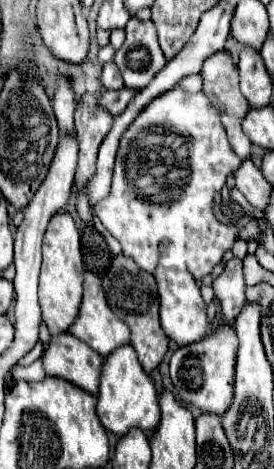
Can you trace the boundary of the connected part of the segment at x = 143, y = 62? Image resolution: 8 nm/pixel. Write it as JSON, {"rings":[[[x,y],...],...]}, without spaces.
{"rings":[[[130,17],[126,23],[126,41],[116,51],[114,63],[118,65],[128,89],[142,89],[154,79],[154,75],[166,65],[166,57],[158,45],[152,21]]]}

